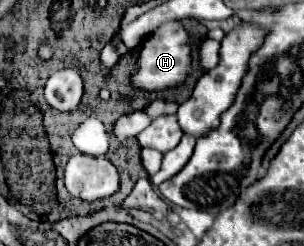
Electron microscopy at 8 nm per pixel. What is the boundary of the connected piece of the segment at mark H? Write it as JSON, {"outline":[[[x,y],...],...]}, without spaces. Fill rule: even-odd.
{"outline":[[[172,20],[154,30],[144,42],[138,56],[138,68],[132,76],[132,86],[136,90],[164,90],[168,86],[178,86],[190,70],[190,40],[182,22]]]}

